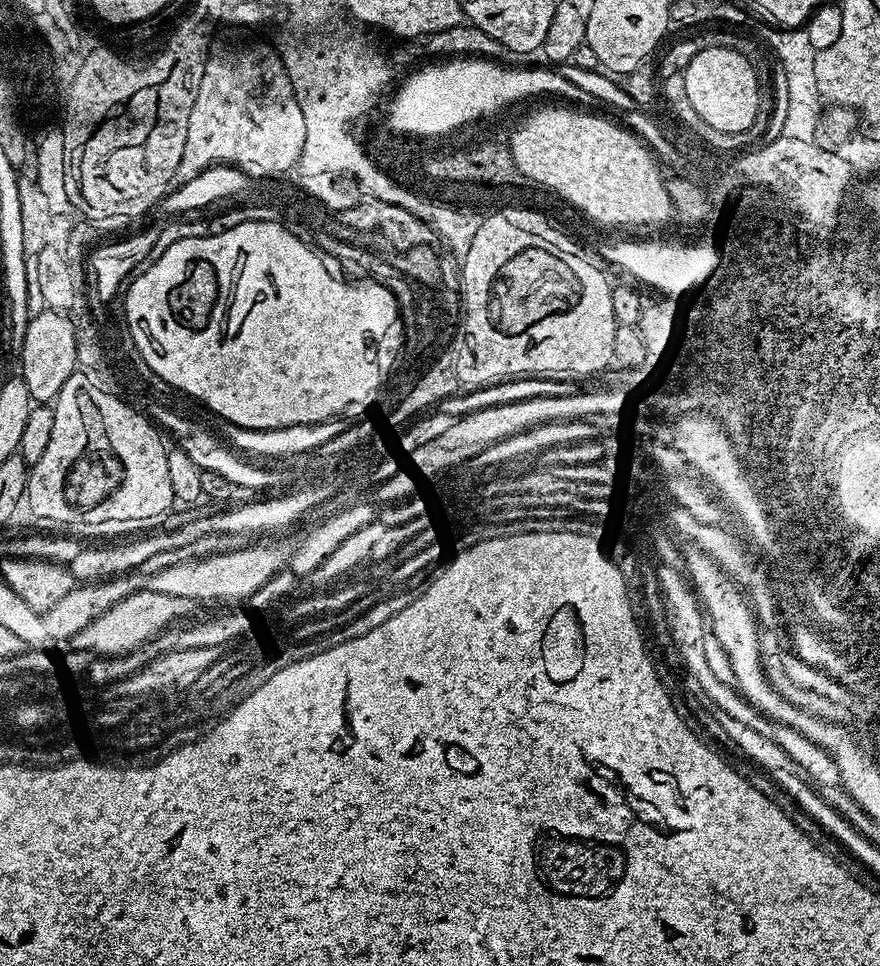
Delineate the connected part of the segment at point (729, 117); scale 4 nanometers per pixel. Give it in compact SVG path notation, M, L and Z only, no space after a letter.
M702 49L694 54L693 60L683 70L682 75L686 86L686 98L690 98L690 106L694 106L698 118L702 118L702 122L714 126L714 130L741 132L754 122L755 114L758 113L759 84L762 80L756 68L750 66L750 62L736 49Z

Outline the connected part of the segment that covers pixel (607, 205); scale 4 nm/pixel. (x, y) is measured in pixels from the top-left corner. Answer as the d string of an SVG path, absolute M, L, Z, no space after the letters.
M560 106L560 107L564 107L564 108L544 108L541 110L541 112L536 112L533 114L533 116L526 117L525 120L522 121L521 124L517 126L516 133L513 134L512 140L510 139L510 147L512 150L514 162L516 163L516 168L519 172L519 175L523 177L524 180L525 178L528 180L533 180L534 183L541 184L542 187L549 188L549 190L552 192L557 192L557 194L560 195L562 199L569 200L569 202L572 203L574 207L581 208L581 210L584 211L585 214L588 215L590 219L597 220L597 222L600 224L664 224L667 222L667 220L671 221L673 219L673 210L672 210L670 196L667 193L666 186L664 184L665 177L663 175L660 176L661 165L657 163L657 161L654 159L653 153L649 151L649 149L645 147L645 145L641 143L641 141L637 139L637 137L633 135L633 133L629 131L629 129L619 124L612 124L608 120L604 120L603 118L601 118L601 116L591 116L590 114L586 114L585 112L577 112L568 106Z

